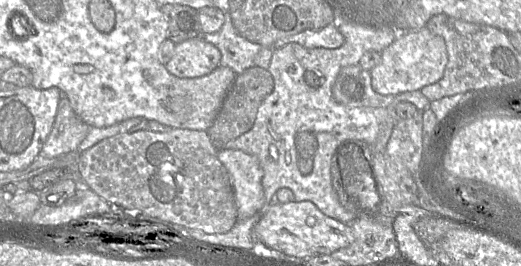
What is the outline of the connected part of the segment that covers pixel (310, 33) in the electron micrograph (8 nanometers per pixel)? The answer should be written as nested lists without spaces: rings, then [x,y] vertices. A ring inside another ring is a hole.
[[[329,24],[320,30],[305,30],[280,39],[271,48],[280,48],[289,43],[298,43],[306,48],[336,49],[343,45],[344,36],[334,24]]]

